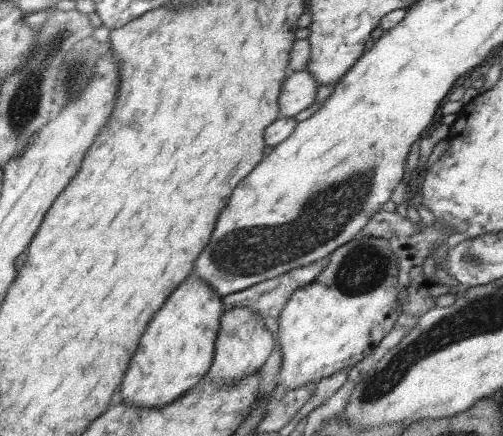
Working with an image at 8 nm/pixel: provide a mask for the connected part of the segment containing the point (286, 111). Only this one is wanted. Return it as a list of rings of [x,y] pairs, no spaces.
[[[308,70],[289,72],[278,95],[279,117],[293,118],[314,103],[318,84]]]

